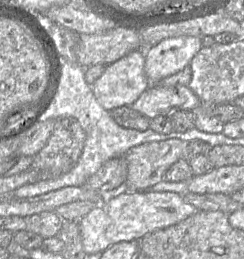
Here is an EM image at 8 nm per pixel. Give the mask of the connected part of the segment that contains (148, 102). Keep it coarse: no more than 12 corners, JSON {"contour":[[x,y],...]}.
{"contour":[[150,85],[131,106],[152,119],[193,110],[189,86]]}

